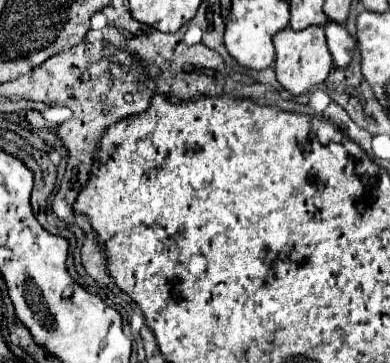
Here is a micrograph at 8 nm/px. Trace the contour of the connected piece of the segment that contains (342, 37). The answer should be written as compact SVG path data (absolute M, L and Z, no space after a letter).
M328 21L324 25L324 31L326 31L326 39L328 39L328 49L334 57L334 65L340 67L340 69L346 69L352 61L356 39L340 23L330 23Z

